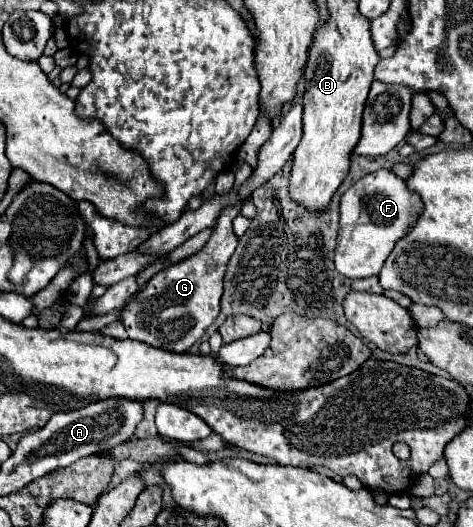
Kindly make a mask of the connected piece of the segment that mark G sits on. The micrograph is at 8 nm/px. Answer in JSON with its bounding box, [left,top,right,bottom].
[121,200,241,352]

